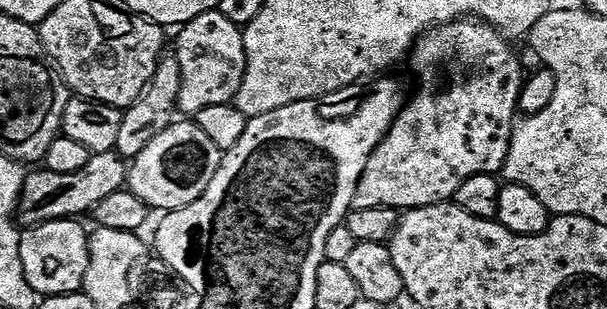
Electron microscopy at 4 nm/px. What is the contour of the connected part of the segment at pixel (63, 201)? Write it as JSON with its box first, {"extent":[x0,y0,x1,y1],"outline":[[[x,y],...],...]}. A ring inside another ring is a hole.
{"extent":[16,150,129,228],"outline":[[[113,150],[111,152],[95,153],[90,158],[90,162],[86,162],[86,166],[82,166],[82,170],[78,170],[74,174],[54,174],[47,170],[29,171],[24,178],[20,202],[16,206],[16,216],[19,223],[24,228],[33,228],[36,224],[45,224],[51,220],[70,220],[83,217],[83,212],[91,213],[98,206],[98,202],[110,198],[110,194],[125,191],[128,183],[128,169],[129,165],[124,157]]]}

